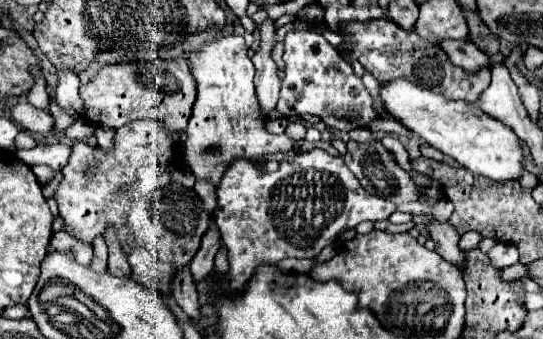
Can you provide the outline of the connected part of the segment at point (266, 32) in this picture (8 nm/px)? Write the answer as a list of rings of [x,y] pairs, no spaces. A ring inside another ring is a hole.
[[[265,19],[261,25],[261,47],[253,55],[255,91],[263,115],[269,115],[275,109],[279,99],[279,87],[281,87],[281,81],[277,77],[277,65],[271,59],[271,49],[275,45],[273,33],[275,33],[273,19]]]

